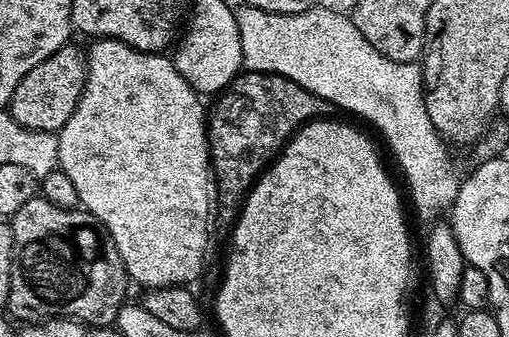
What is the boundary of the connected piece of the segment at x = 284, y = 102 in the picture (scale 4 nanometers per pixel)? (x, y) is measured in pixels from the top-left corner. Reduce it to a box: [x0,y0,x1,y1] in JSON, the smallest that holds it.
[207,72,333,230]

